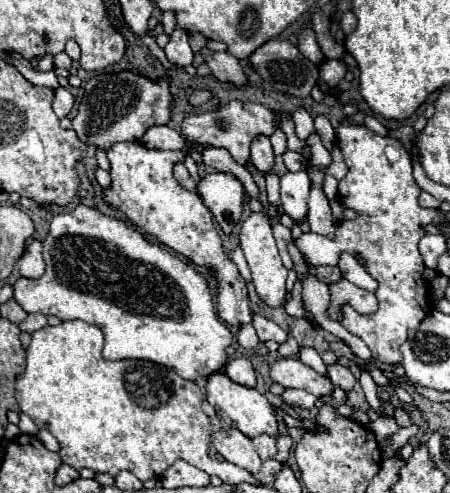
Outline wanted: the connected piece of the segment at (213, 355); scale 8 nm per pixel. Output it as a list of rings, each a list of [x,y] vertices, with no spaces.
[[[76,205],[76,209],[70,211],[70,213],[54,215],[54,219],[50,223],[50,233],[48,233],[48,237],[44,241],[44,261],[46,261],[46,273],[40,279],[24,279],[24,277],[20,277],[14,283],[14,299],[16,299],[16,303],[20,303],[20,307],[26,313],[56,315],[62,321],[66,321],[66,319],[82,319],[82,321],[86,321],[90,325],[100,327],[100,331],[104,333],[104,349],[102,349],[102,357],[104,359],[110,359],[110,361],[118,361],[118,359],[146,359],[146,361],[154,361],[158,365],[174,369],[182,379],[190,379],[190,381],[196,381],[200,377],[208,377],[214,371],[218,371],[222,365],[226,365],[226,361],[228,361],[226,347],[232,343],[232,333],[226,327],[226,323],[222,323],[218,319],[208,279],[202,273],[198,273],[192,263],[180,259],[178,255],[168,251],[164,245],[158,245],[158,243],[146,239],[134,225],[128,225],[126,221],[116,219],[116,217],[108,217],[108,215],[104,215],[104,213],[100,213],[100,211],[92,209],[92,207]]]

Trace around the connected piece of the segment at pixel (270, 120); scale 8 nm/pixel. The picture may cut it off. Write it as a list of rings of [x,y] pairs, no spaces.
[[[230,101],[224,107],[218,107],[208,113],[200,115],[190,115],[182,123],[182,135],[186,141],[192,143],[202,143],[202,145],[212,145],[212,147],[224,147],[230,151],[230,155],[240,163],[246,165],[250,157],[250,143],[258,135],[270,137],[276,131],[276,113],[264,105],[256,103],[240,103],[240,101]]]

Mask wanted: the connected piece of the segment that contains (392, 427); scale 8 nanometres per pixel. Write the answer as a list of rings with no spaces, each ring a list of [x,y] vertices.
[[[380,417],[374,423],[368,425],[368,429],[376,435],[376,441],[382,443],[384,439],[388,439],[390,435],[394,435],[396,431],[400,431],[400,425],[392,419],[392,417]]]

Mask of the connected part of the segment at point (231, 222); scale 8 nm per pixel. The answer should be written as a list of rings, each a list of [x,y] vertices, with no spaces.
[[[210,173],[198,183],[198,193],[220,223],[222,231],[230,235],[242,215],[242,183],[230,173]]]

